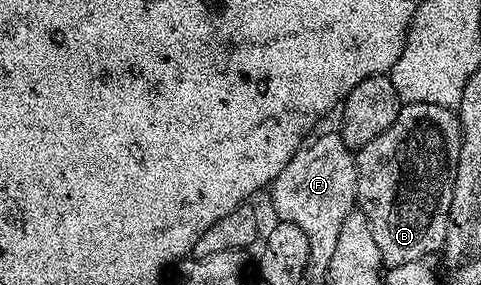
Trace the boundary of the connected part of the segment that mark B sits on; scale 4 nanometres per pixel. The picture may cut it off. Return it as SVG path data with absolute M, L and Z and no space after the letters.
M406 103L399 108L396 123L392 123L388 131L376 135L372 143L357 150L356 205L372 223L372 236L380 246L383 266L412 263L412 259L437 254L445 245L454 194L454 171L458 167L461 146L462 125L453 108L432 103Z

